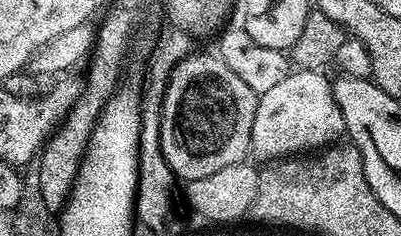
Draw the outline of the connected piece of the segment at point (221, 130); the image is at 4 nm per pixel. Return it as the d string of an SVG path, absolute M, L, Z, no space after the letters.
M217 54L190 55L173 64L162 102L160 145L164 161L179 180L208 177L251 154L252 121L256 121L258 95Z

